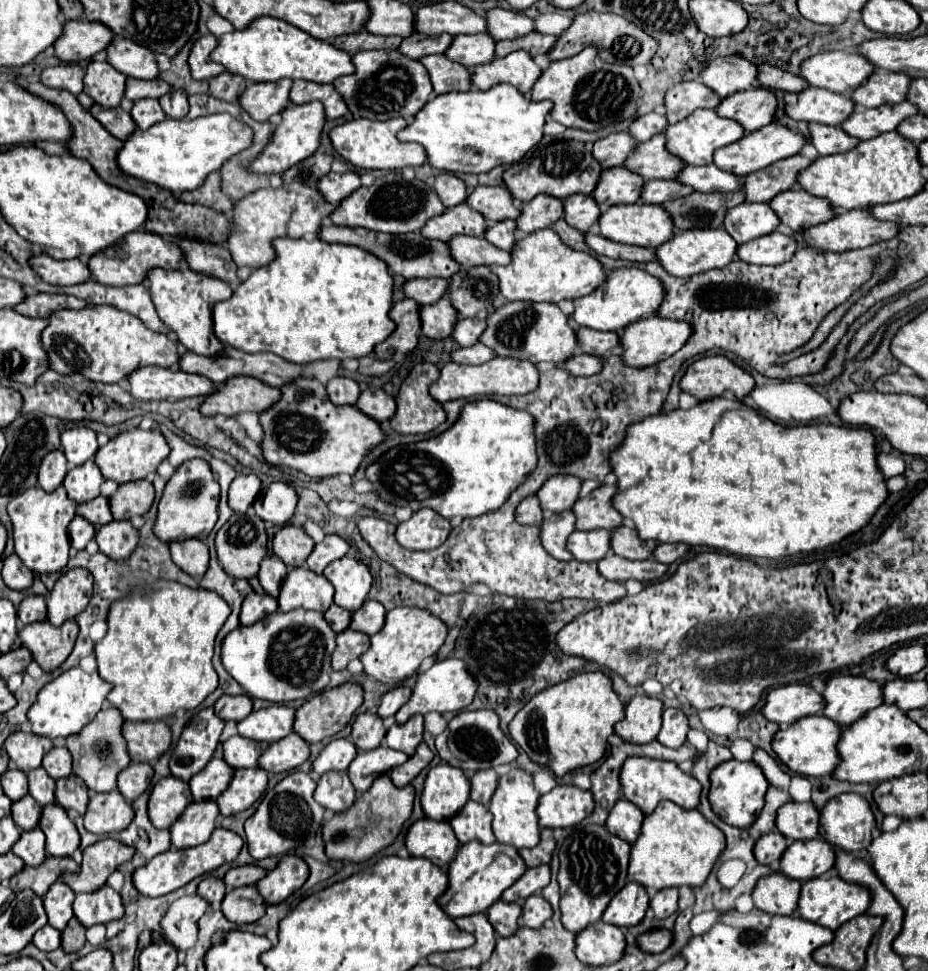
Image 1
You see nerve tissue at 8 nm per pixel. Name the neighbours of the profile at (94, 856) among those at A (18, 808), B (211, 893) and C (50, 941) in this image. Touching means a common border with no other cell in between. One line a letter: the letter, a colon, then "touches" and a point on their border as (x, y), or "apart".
A: apart
B: apart
C: apart

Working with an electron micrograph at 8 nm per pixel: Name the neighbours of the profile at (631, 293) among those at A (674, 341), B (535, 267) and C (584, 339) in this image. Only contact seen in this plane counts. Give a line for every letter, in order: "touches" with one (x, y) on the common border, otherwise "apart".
A: touches (634, 321)
B: touches (593, 290)
C: touches (598, 329)

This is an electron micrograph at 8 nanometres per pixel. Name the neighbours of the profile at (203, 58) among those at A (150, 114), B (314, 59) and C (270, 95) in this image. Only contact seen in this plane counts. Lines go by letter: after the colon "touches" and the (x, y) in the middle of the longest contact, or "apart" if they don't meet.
A: apart
B: touches (216, 61)
C: apart

